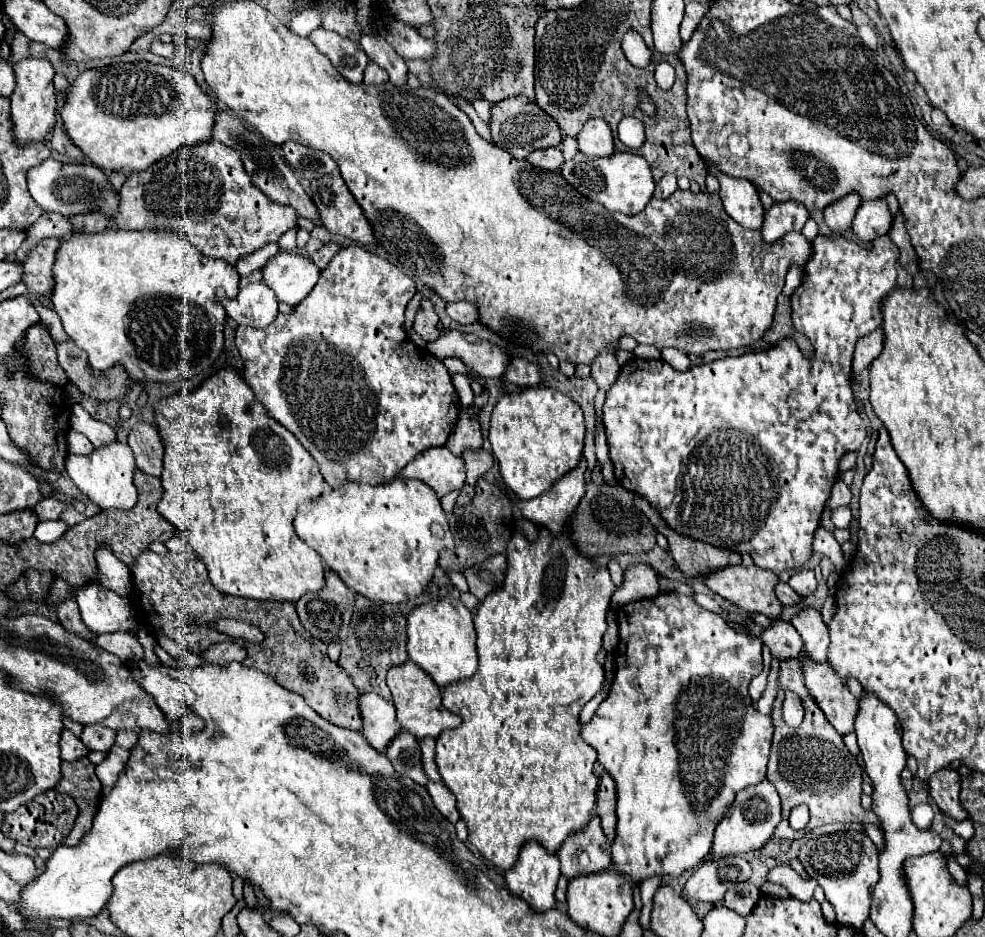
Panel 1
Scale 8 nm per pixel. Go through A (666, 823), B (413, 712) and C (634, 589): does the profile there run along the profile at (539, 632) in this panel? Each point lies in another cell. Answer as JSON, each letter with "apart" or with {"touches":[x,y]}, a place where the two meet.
{"A":{"touches":[588,744]},"B":{"touches":[449,711]},"C":{"touches":[611,596]}}

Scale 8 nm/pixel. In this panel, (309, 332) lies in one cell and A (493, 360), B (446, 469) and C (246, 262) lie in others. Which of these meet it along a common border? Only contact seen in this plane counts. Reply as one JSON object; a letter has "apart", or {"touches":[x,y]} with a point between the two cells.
{"A":{"touches":[432,354]},"B":{"touches":[420,456]},"C":"apart"}

